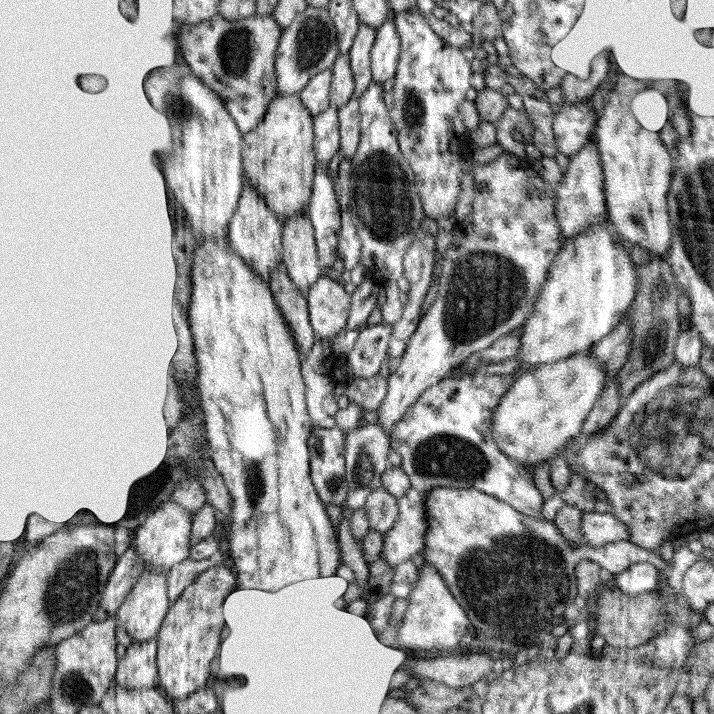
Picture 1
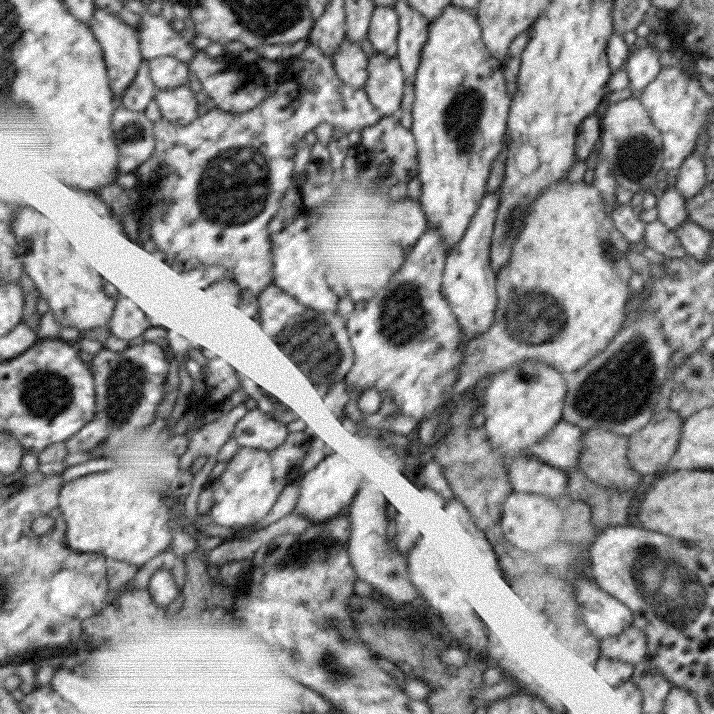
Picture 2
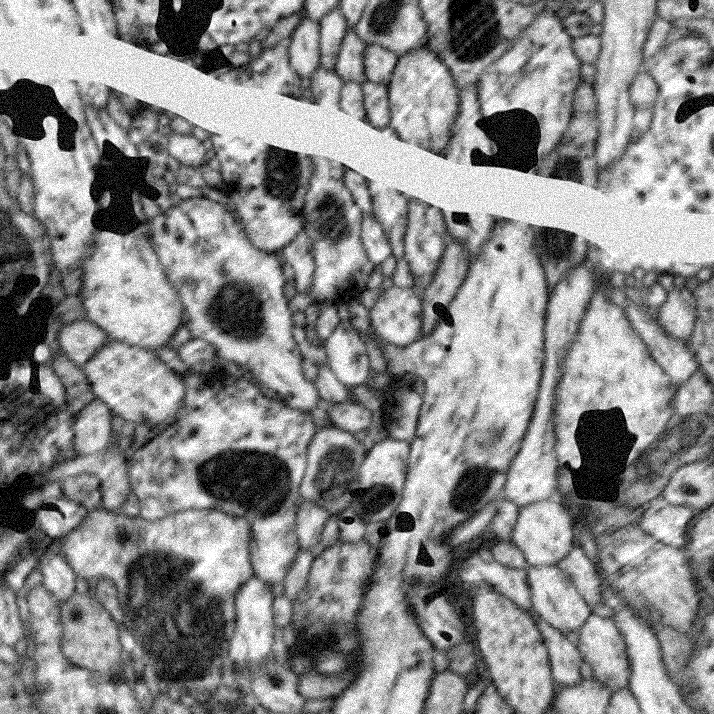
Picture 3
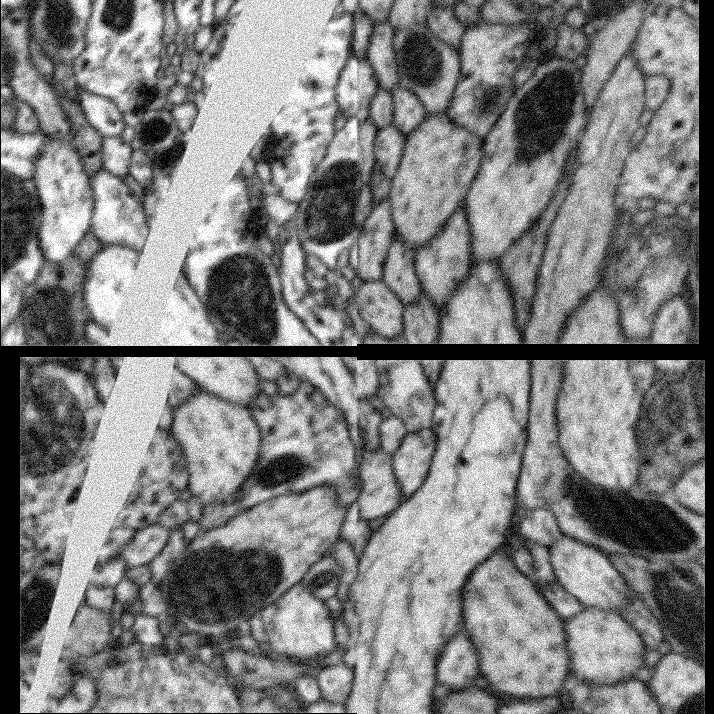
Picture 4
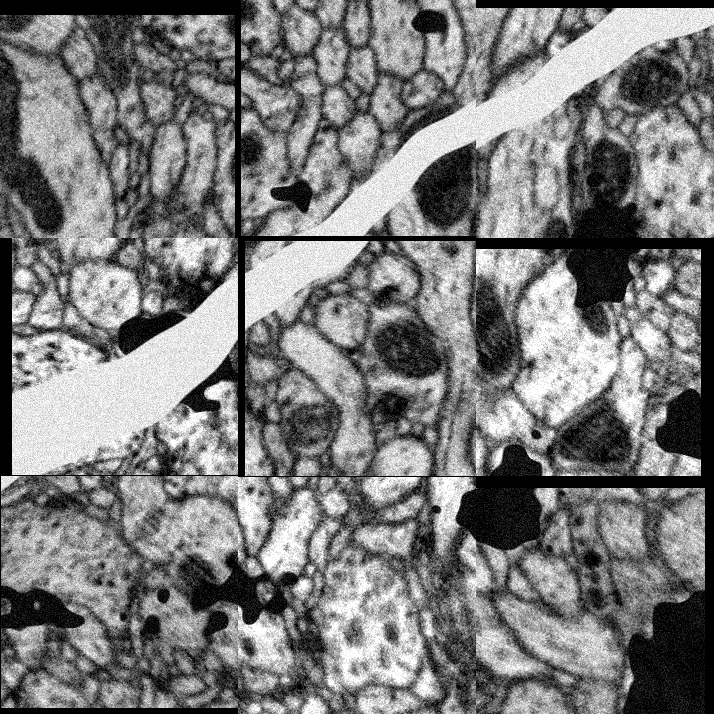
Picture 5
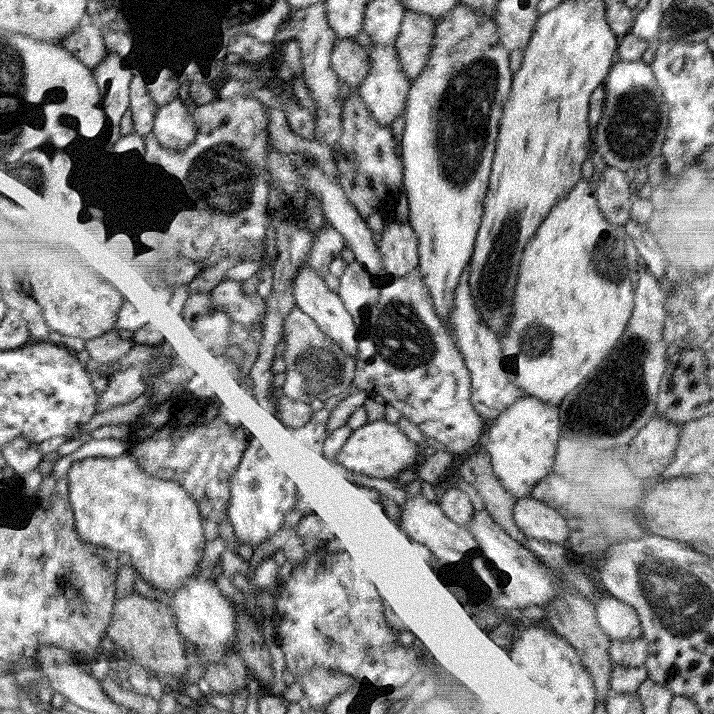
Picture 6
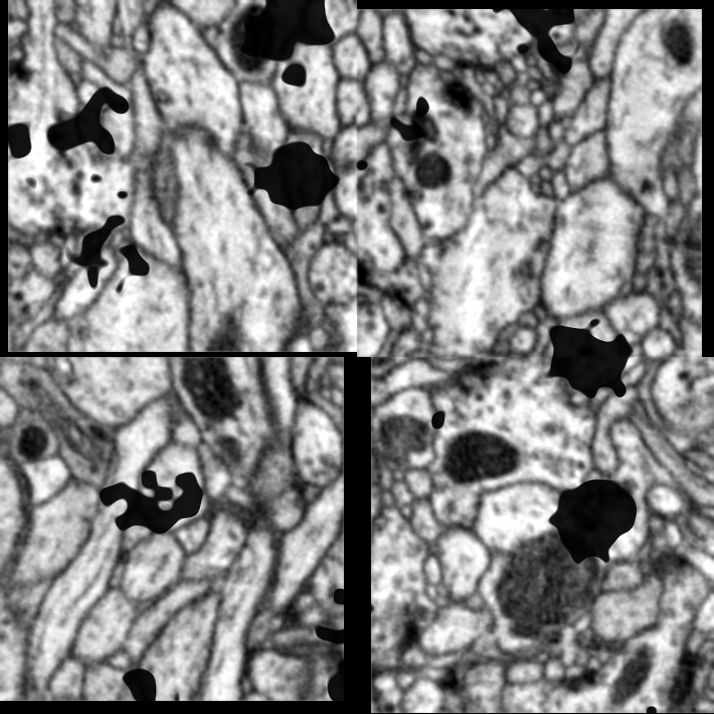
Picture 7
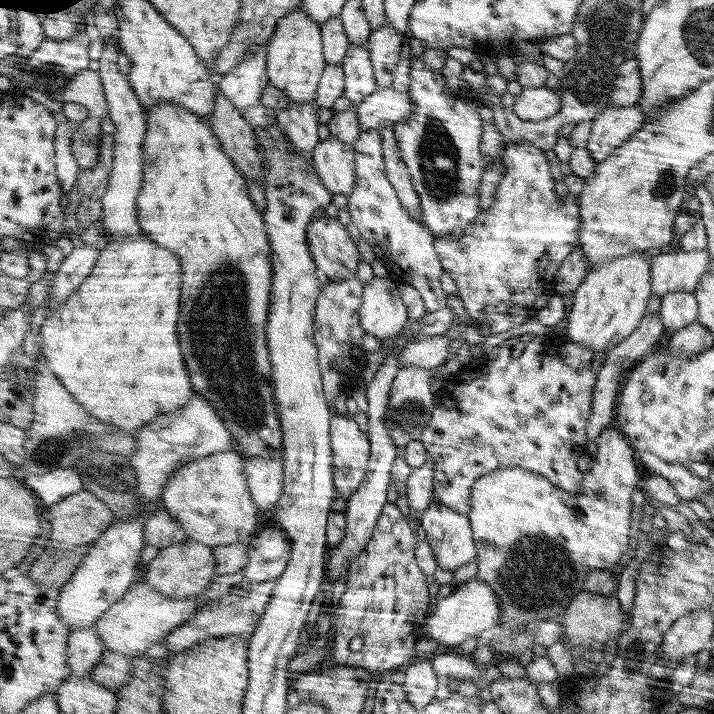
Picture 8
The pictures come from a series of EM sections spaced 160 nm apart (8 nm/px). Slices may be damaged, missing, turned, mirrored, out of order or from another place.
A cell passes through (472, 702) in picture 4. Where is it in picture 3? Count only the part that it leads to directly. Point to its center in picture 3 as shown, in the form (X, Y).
(448, 691)

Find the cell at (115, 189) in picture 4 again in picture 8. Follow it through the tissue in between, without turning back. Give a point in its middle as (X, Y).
(616, 124)

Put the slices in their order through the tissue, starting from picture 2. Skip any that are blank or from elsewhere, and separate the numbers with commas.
2, 6, 5, 8, 7, 3, 1, 4

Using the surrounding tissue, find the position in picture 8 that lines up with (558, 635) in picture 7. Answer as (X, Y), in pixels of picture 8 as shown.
(546, 632)

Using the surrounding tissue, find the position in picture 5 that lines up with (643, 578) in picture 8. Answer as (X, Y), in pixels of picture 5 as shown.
(106, 563)

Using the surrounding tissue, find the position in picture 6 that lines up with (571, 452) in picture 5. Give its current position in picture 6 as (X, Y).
(583, 432)

